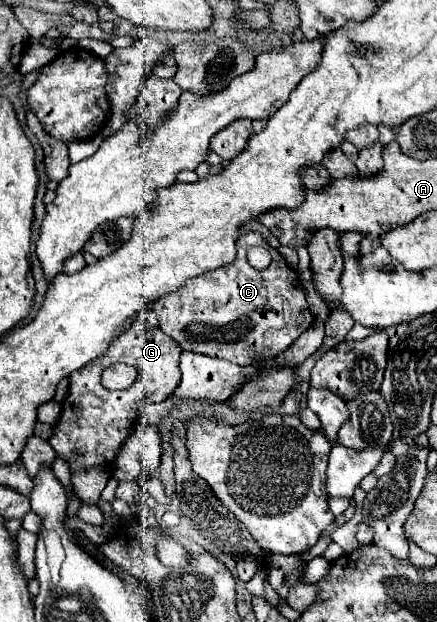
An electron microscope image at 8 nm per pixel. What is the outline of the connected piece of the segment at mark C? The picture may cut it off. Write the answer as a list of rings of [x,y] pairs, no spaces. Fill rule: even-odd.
[[[247,232],[237,240],[235,262],[187,280],[181,290],[157,300],[153,312],[159,318],[159,328],[175,340],[181,350],[235,364],[255,364],[257,360],[275,358],[313,322],[311,304],[307,302],[297,272],[259,232]],[[249,246],[263,246],[271,252],[273,262],[267,270],[255,270],[249,266],[245,254]]]

